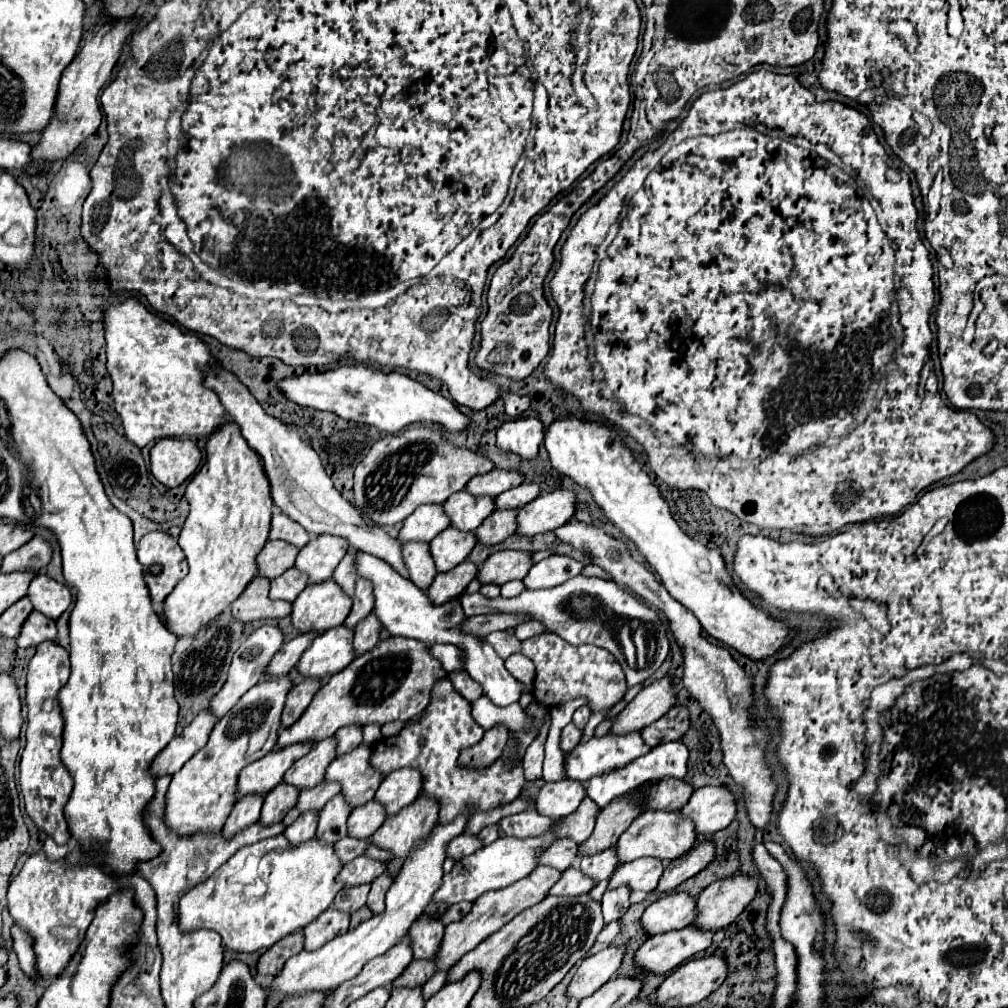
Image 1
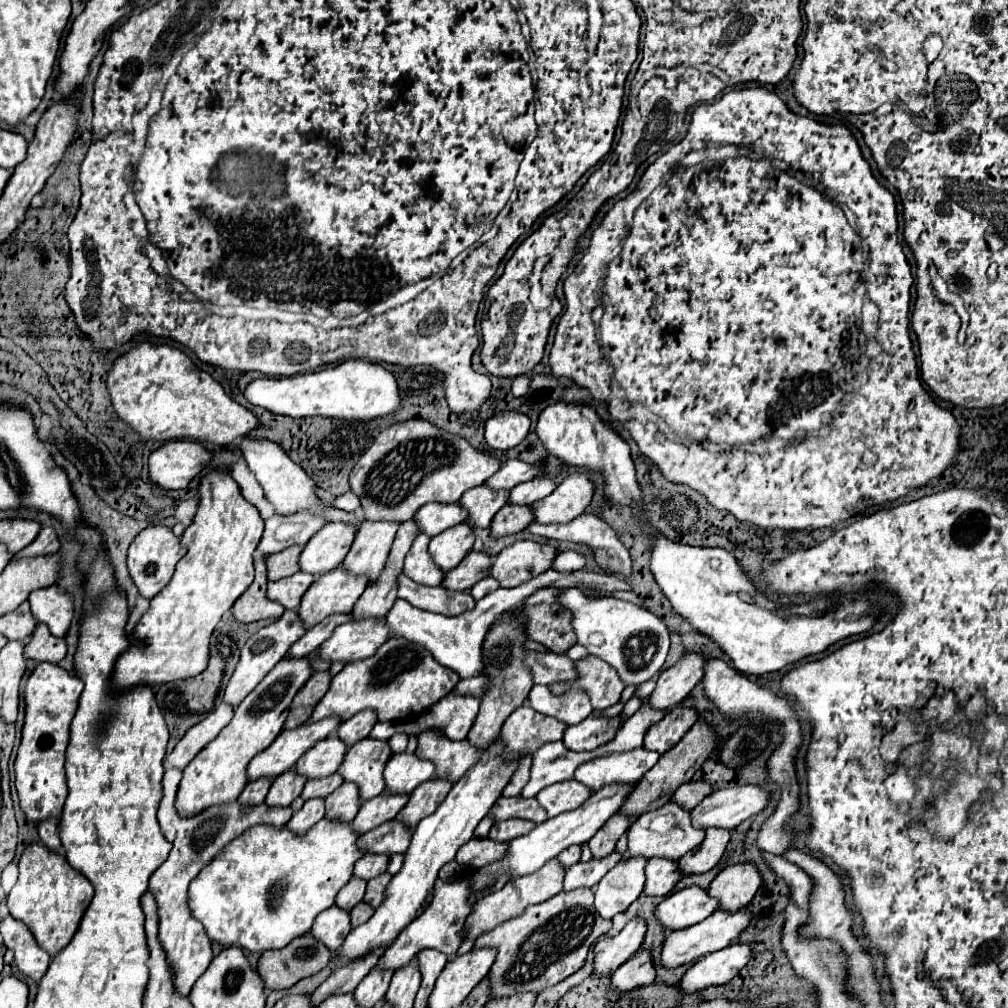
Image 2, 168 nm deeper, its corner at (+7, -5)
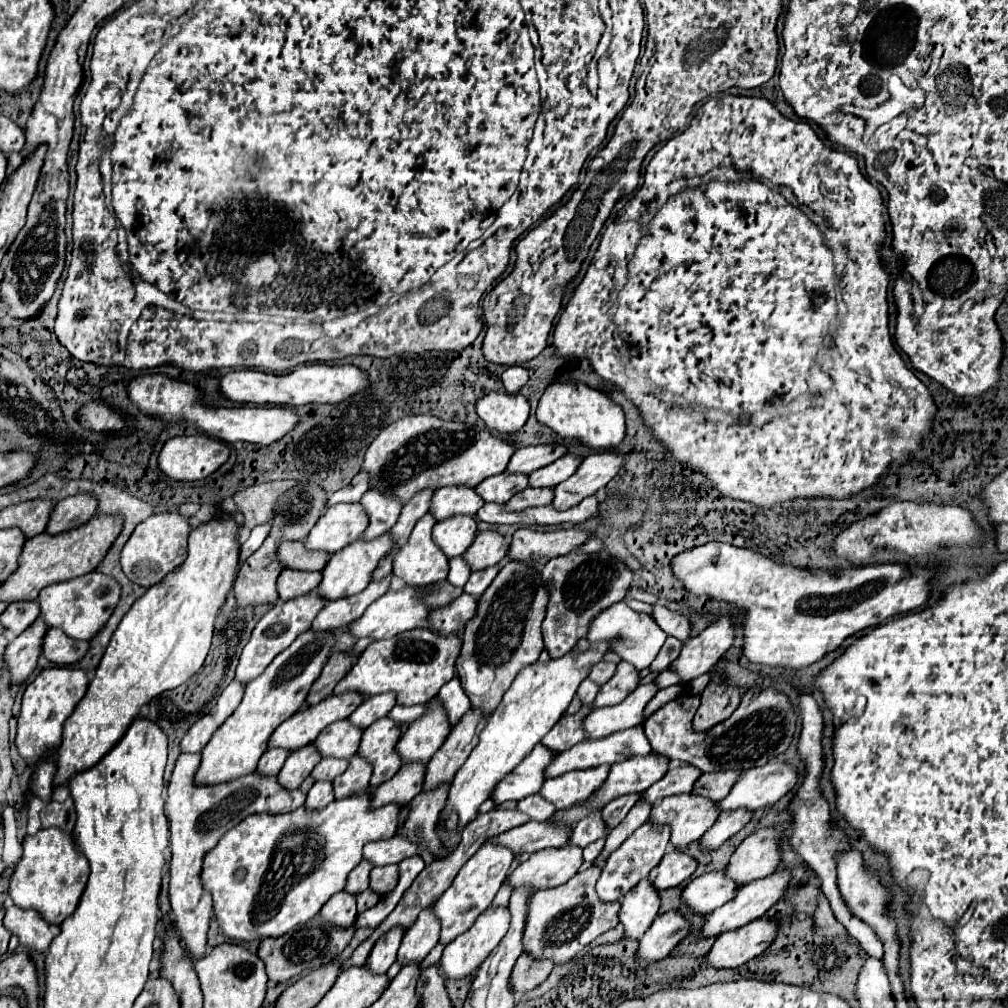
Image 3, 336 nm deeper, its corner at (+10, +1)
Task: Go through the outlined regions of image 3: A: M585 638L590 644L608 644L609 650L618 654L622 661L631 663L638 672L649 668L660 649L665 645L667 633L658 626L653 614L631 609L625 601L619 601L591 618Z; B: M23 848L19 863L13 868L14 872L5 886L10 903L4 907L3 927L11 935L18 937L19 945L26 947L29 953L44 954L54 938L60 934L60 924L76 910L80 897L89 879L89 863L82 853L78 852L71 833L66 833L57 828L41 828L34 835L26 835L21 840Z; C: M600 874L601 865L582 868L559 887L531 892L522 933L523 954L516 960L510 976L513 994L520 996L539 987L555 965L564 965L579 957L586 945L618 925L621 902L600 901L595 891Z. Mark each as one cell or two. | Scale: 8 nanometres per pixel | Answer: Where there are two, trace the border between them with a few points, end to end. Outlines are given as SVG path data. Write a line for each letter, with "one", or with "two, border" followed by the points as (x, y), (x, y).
A: one
B: two, border (10, 903), (20, 907), (31, 908), (49, 923), (59, 926)
C: two, border (523, 953), (528, 953), (536, 961), (548, 959), (554, 965)

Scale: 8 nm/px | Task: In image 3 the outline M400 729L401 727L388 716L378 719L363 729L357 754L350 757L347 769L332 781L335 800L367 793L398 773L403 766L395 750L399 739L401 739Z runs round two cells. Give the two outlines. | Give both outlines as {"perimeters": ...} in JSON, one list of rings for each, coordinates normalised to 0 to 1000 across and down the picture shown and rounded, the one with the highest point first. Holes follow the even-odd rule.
{"perimeters":[[[[385,710],[360,723],[354,748],[368,759],[366,785],[391,771],[400,760],[392,744],[397,723]]],[[[351,748],[346,753],[344,763],[329,775],[332,794],[364,787],[367,770],[368,759],[355,748]]]]}

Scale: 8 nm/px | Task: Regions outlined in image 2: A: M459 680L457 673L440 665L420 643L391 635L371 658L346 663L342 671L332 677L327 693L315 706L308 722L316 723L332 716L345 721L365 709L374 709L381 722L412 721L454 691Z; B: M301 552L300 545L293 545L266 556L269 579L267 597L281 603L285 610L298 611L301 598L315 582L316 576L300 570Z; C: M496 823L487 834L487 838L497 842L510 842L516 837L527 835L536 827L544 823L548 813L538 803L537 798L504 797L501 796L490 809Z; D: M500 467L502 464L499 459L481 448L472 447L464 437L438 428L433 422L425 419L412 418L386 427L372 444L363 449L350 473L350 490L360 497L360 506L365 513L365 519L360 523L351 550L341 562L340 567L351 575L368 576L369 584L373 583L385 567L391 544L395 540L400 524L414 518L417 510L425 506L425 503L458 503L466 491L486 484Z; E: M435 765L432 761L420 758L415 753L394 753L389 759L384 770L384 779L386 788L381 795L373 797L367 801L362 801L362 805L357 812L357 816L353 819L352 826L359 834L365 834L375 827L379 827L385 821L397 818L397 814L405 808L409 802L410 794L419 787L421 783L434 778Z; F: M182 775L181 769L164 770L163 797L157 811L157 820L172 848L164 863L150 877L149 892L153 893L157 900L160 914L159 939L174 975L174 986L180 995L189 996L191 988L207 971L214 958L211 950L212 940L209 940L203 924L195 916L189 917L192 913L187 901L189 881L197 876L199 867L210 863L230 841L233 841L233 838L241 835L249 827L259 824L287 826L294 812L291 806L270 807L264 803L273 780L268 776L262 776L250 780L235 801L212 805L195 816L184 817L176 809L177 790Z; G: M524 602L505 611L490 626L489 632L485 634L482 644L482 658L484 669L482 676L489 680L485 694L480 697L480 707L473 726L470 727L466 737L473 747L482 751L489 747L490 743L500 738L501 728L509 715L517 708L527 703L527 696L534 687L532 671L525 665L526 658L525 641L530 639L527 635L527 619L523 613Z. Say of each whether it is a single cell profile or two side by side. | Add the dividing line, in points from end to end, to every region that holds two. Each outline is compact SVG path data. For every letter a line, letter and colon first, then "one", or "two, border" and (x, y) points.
A: one
B: two, border (300, 570), (289, 576), (269, 582)
C: two, border (496, 821), (520, 817), (531, 820), (535, 824)
D: two, border (365, 518), (395, 520), (399, 524)
E: two, border (386, 789), (392, 792), (409, 794)
F: two, border (235, 800), (251, 805), (263, 802)
G: one

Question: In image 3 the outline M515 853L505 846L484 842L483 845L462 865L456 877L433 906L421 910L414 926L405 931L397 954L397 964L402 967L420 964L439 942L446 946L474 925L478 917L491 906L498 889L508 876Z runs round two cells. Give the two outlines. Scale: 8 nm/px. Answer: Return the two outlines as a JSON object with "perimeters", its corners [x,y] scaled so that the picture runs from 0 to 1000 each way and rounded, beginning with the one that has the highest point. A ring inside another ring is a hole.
{"perimeters":[[[[480,835],[479,838],[458,858],[452,870],[439,888],[430,897],[430,907],[434,910],[438,924],[436,936],[442,938],[470,918],[474,910],[487,899],[494,882],[504,869],[511,846],[501,839]]],[[[430,899],[418,903],[411,919],[402,924],[394,946],[394,956],[399,959],[417,956],[436,935],[438,921],[430,907]]]]}

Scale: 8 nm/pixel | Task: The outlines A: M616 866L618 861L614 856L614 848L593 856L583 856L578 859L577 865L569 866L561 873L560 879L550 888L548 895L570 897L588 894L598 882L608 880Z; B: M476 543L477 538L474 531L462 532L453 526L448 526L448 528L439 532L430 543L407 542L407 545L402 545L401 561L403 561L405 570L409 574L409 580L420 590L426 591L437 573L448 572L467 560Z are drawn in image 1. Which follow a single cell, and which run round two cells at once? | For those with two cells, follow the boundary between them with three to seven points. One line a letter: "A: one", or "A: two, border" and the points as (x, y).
A: two, border (577, 865), (579, 870), (595, 884)
B: two, border (429, 543), (428, 552), (437, 572)

